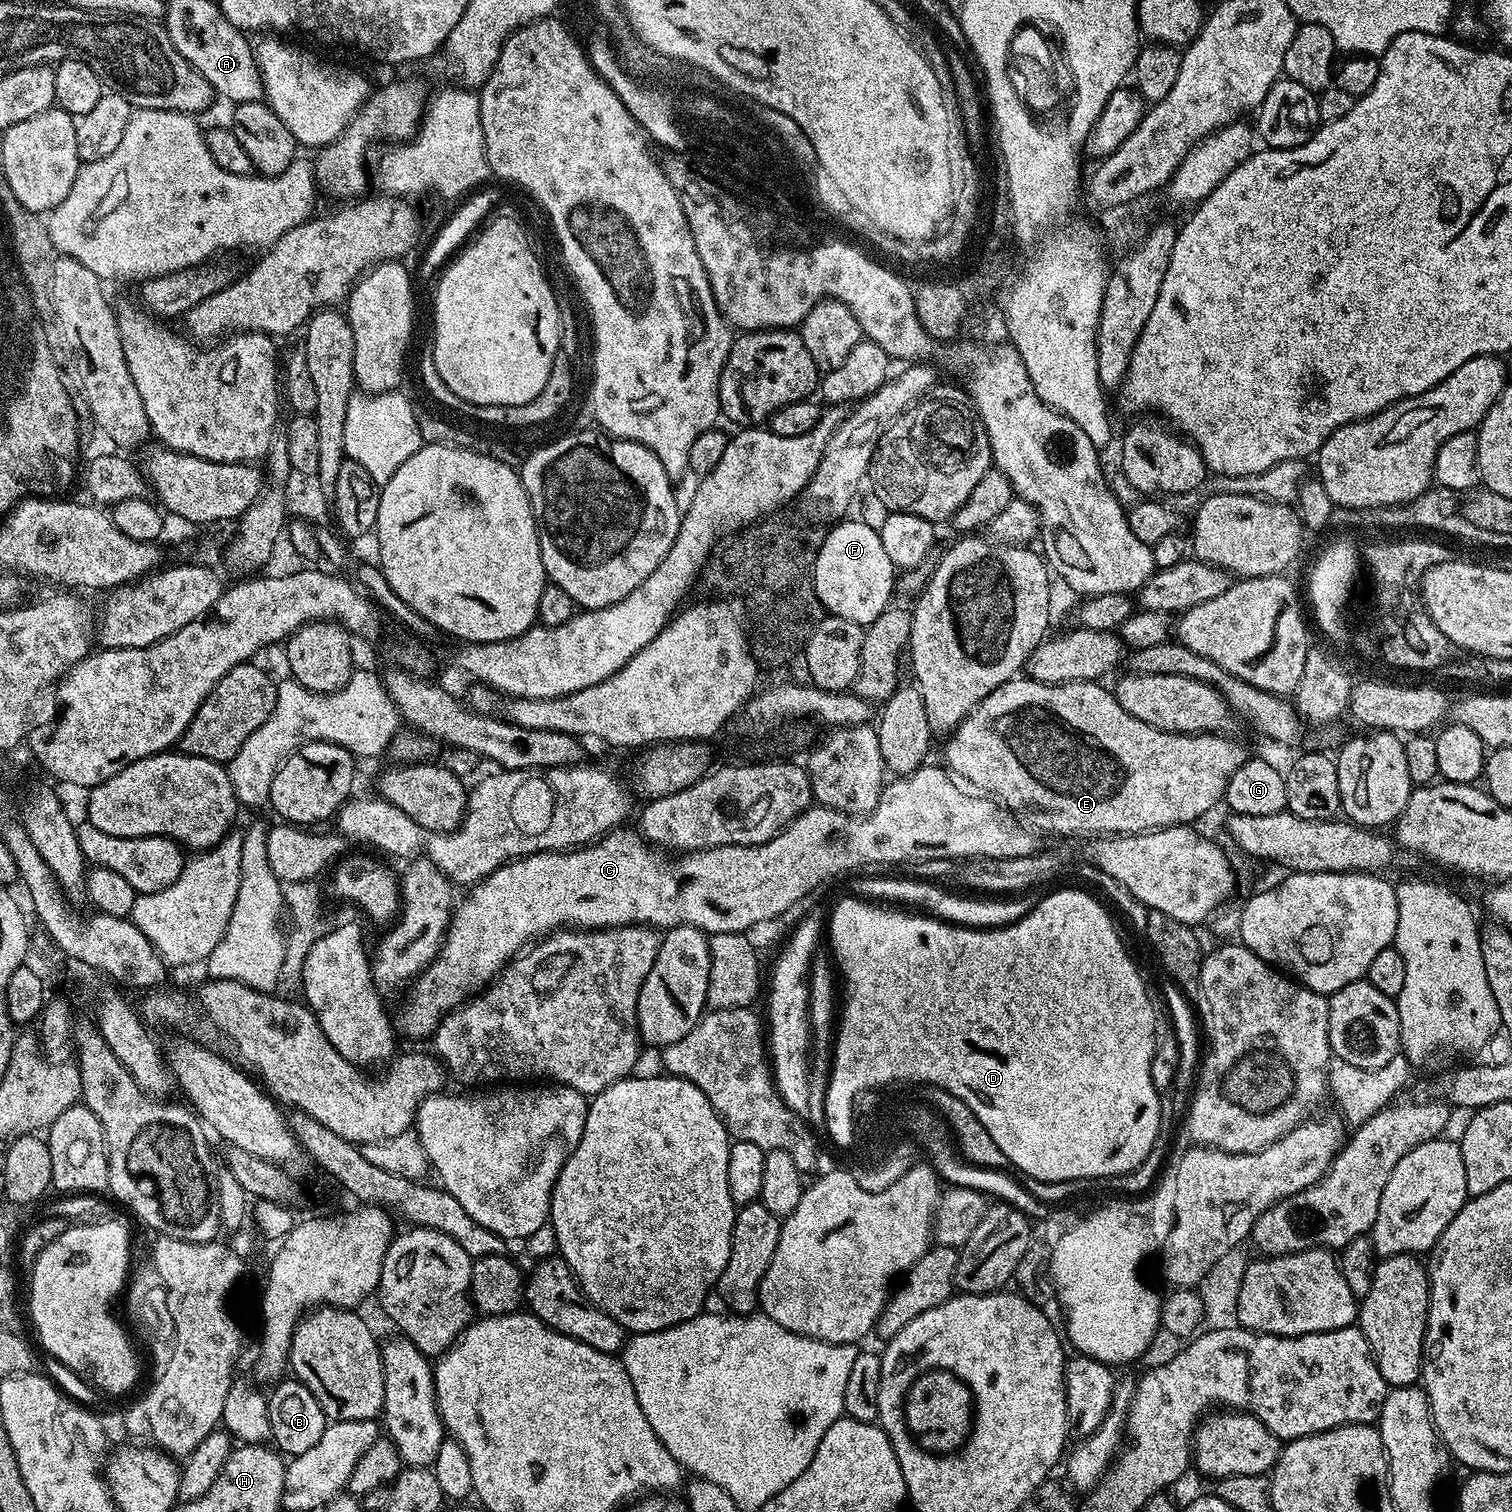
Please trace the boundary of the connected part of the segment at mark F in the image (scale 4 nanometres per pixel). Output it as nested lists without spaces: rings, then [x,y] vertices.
[[[859,518],[848,519],[841,519],[827,529],[814,562],[812,581],[825,613],[867,626],[893,603],[892,587],[897,587],[898,569],[886,555],[879,531]]]

